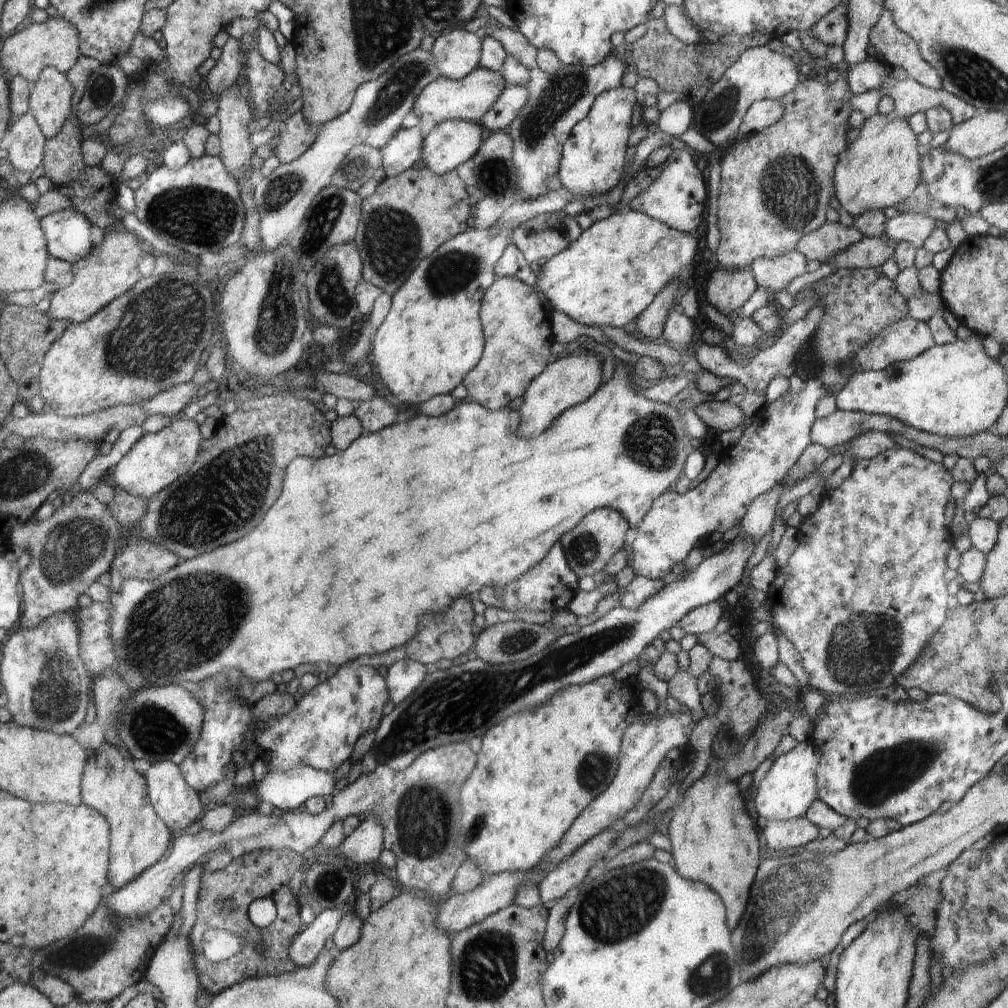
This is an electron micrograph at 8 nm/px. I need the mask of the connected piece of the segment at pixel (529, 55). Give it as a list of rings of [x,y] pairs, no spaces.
[[[489,28],[488,36],[494,37],[504,47],[508,55],[517,58],[526,68],[535,69],[537,48],[534,48],[525,36],[512,29]]]

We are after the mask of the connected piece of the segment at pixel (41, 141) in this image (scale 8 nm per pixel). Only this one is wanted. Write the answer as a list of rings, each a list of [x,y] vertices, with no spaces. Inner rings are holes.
[[[28,111],[24,116],[15,119],[10,134],[5,148],[6,157],[16,173],[32,173],[44,160],[46,138],[38,121]]]

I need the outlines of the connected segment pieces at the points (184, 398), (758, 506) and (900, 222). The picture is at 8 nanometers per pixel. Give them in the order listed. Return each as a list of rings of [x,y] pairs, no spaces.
[[[196,383],[177,384],[169,391],[162,391],[153,399],[140,404],[141,409],[148,415],[166,414],[166,416],[177,417],[187,404],[196,402],[202,395],[202,389]]]
[[[774,488],[772,491],[757,496],[748,507],[748,512],[739,522],[742,532],[751,542],[756,544],[762,536],[769,532],[776,519],[776,504],[780,500],[781,489]]]
[[[901,213],[885,222],[884,234],[892,241],[909,242],[920,248],[936,228],[935,224],[936,220],[922,213]]]

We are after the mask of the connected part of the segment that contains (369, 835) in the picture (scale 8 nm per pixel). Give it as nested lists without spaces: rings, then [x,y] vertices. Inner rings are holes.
[[[362,819],[338,848],[338,853],[350,863],[377,863],[382,852],[385,827],[377,820]]]

